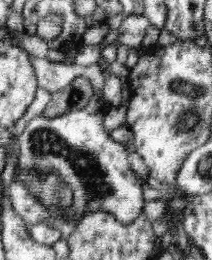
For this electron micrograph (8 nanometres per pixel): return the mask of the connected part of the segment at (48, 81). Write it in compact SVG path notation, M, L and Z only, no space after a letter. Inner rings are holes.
M30 56L31 65L35 68L38 86L54 93L61 88L71 85L78 77L86 77L95 85L95 90L103 90L105 78L98 64L78 66L71 62L50 62L47 58Z

